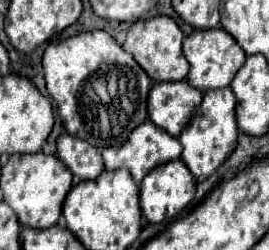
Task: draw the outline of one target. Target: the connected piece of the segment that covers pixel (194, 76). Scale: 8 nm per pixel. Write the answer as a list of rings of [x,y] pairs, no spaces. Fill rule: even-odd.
[[[220,27],[218,29],[196,29],[196,31],[192,31],[184,39],[182,51],[190,63],[190,71],[188,71],[186,79],[192,87],[198,87],[200,91],[228,87],[230,81],[234,79],[236,71],[242,67],[242,63],[246,59],[246,53],[240,49],[240,45],[234,41],[234,37]]]

